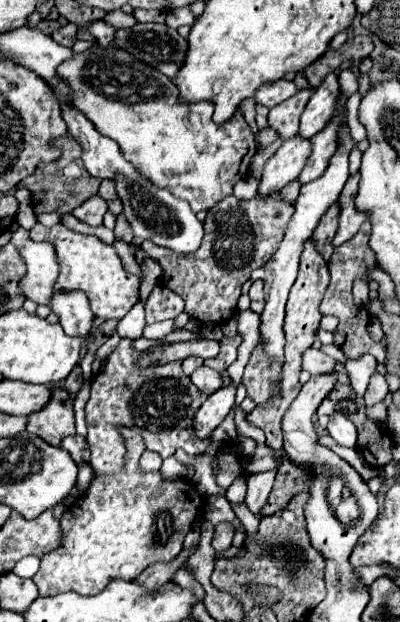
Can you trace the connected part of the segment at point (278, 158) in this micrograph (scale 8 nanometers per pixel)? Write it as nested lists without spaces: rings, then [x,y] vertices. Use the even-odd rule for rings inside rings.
[[[298,135],[292,137],[290,141],[284,141],[282,147],[264,165],[264,173],[258,185],[258,197],[268,197],[274,191],[286,187],[290,181],[298,179],[300,171],[308,161],[310,151],[312,151],[310,141]]]

